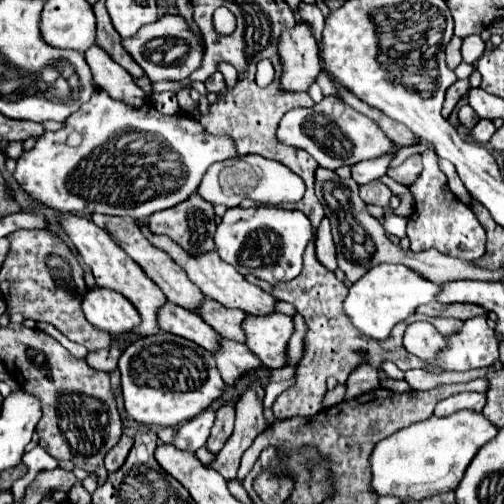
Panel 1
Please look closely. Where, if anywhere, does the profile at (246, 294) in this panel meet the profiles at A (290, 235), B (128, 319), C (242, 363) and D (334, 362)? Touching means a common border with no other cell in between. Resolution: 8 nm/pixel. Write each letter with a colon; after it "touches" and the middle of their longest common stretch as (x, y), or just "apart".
A: touches (228, 263)
B: apart
C: apart
D: touches (265, 291)

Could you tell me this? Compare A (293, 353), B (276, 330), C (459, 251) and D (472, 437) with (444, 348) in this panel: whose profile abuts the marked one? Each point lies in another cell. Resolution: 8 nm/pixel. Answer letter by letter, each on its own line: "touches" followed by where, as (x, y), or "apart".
A: apart
B: apart
C: apart
D: apart

